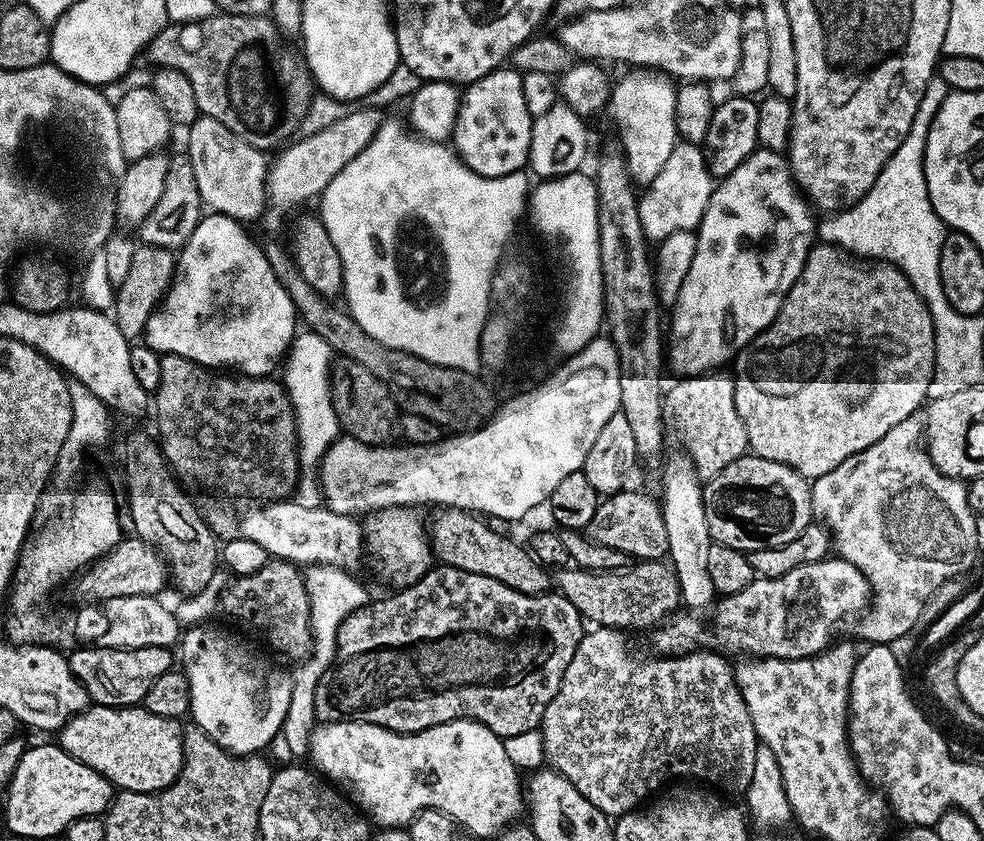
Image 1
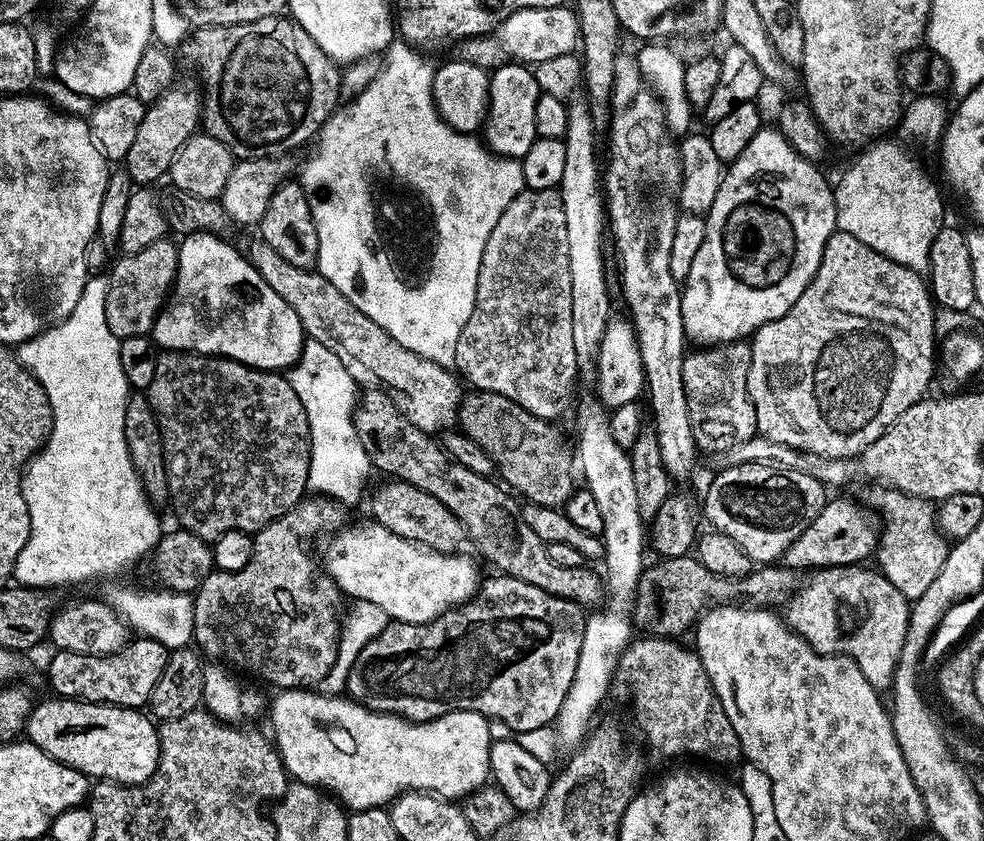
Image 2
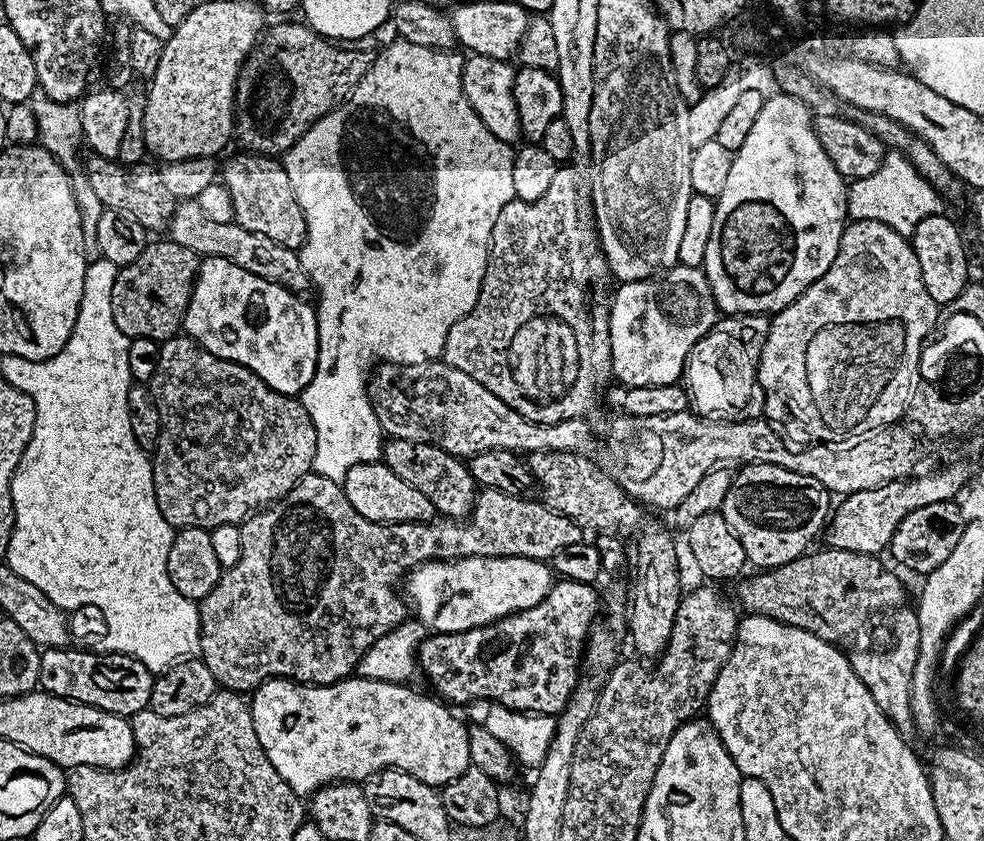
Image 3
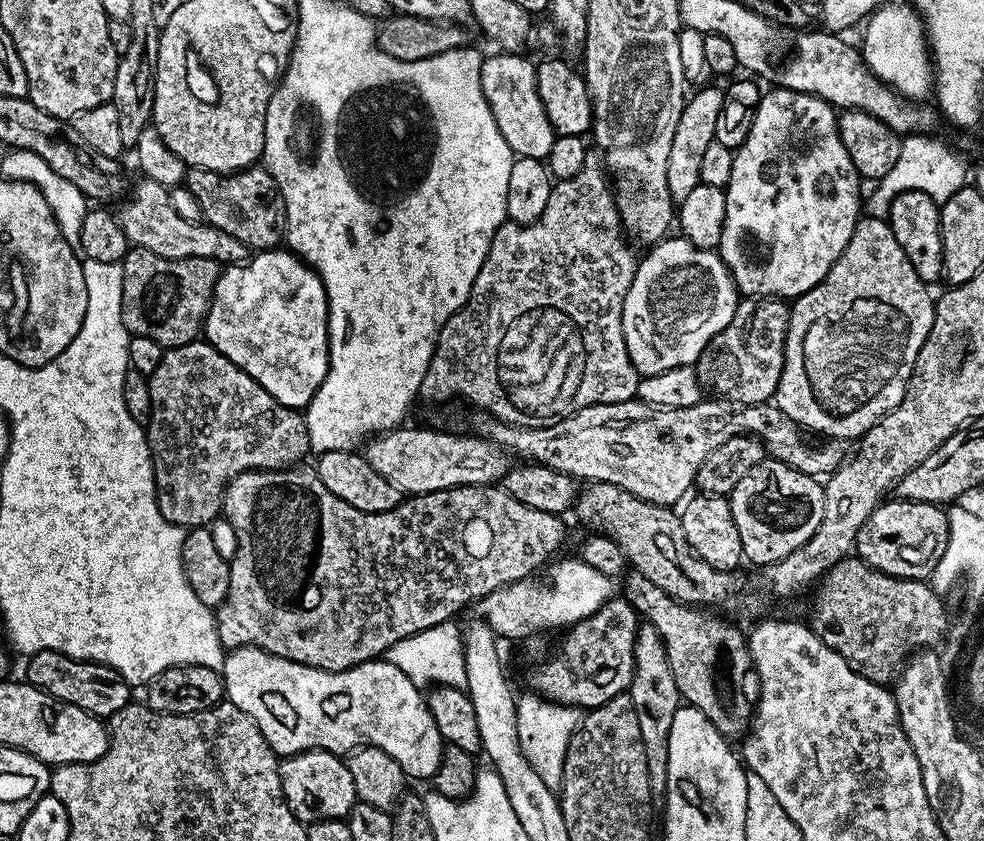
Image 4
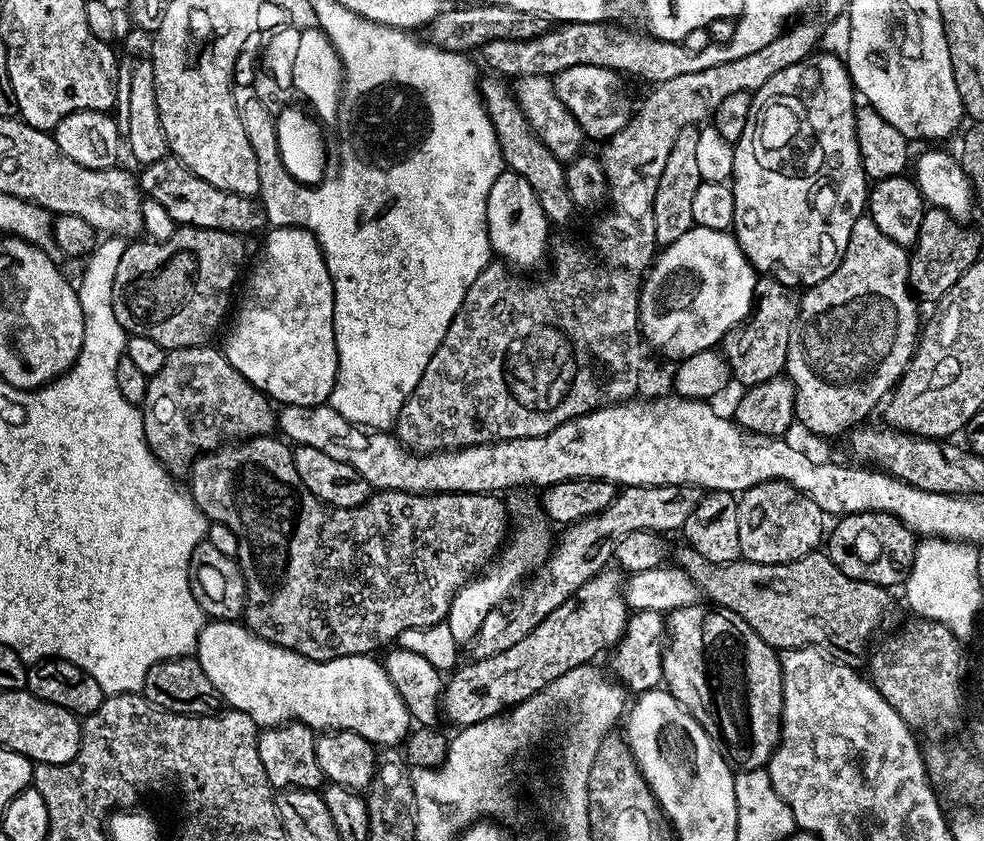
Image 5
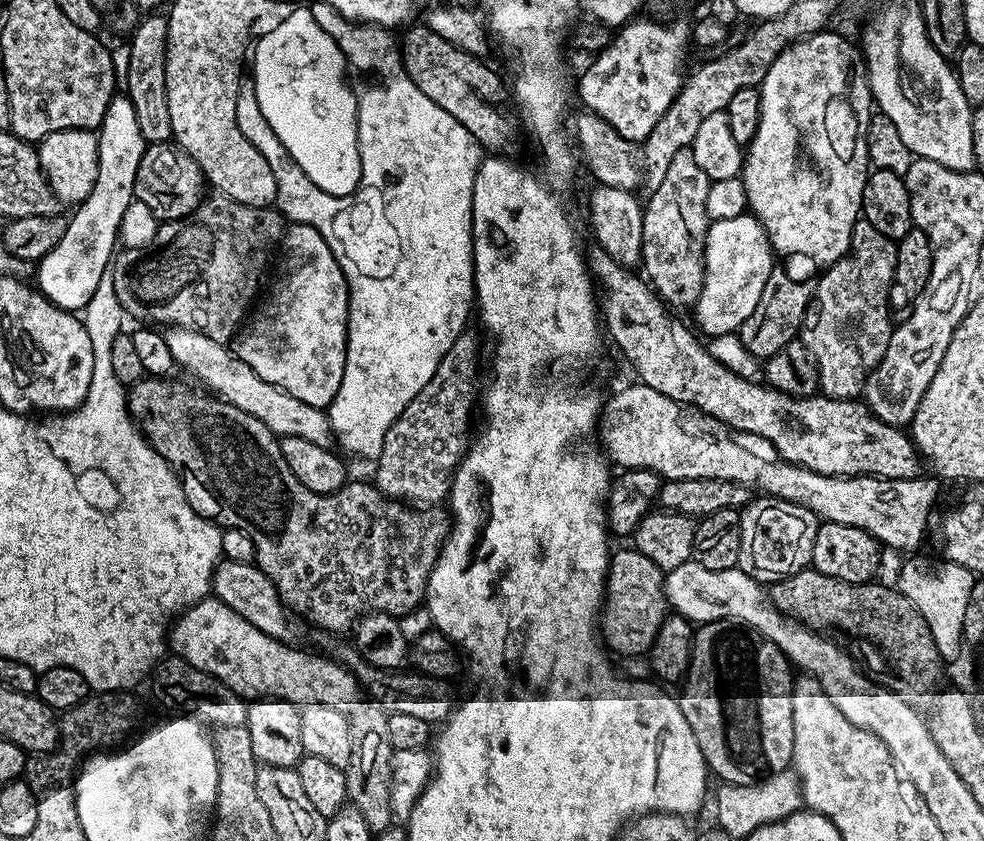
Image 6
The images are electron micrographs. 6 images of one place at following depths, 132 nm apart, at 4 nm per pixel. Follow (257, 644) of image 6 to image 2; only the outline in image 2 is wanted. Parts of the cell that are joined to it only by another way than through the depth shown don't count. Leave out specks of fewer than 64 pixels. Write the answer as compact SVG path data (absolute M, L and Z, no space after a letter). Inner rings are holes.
M284 690L276 697L271 697L270 712L272 708L272 732L276 751L280 753L280 760L284 763L284 771L288 773L293 781L308 784L312 788L318 788L325 793L331 794L345 809L352 812L361 812L367 808L383 808L391 805L392 801L402 792L431 792L433 796L442 796L453 802L476 792L479 788L485 787L490 780L490 746L494 739L491 732L488 717L477 712L451 712L445 716L439 716L433 720L404 720L401 716L389 716L383 712L371 712L363 708L351 698L343 695L326 696L316 690Z

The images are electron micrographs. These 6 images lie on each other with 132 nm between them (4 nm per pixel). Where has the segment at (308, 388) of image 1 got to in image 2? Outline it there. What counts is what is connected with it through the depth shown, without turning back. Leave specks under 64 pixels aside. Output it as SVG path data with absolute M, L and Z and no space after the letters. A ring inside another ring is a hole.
M313 343L300 351L300 357L287 373L294 394L306 410L312 435L312 453L308 471L308 487L317 496L327 496L337 504L351 506L360 500L364 475L370 472L368 451L356 436L354 413L358 403L358 385L350 378L346 366L326 346ZM330 388L336 388L336 400L329 400Z

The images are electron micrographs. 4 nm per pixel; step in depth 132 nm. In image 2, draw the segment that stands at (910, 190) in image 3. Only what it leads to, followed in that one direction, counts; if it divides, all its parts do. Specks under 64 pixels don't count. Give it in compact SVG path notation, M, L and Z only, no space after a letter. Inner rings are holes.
M873 142L859 153L860 156L844 173L840 176L840 181L835 181L834 195L836 197L836 227L841 232L850 234L854 238L858 238L858 242L866 242L866 246L870 246L878 254L882 254L886 258L890 258L894 262L898 262L902 266L906 266L910 270L921 274L927 273L930 269L930 250L934 246L934 238L938 234L938 230L945 223L944 220L944 200L940 197L940 192L936 189L936 184L920 169L920 164L907 152L904 148L899 148L896 144L880 144L884 142Z

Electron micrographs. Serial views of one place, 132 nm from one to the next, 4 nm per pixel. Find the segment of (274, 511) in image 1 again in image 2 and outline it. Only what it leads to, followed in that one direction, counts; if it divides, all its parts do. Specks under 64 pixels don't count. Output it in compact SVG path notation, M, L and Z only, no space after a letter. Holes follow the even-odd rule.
M375 522L345 527L339 534L333 535L324 552L324 564L332 581L339 586L345 597L352 596L353 601L365 600L382 606L393 621L402 624L425 624L437 620L442 613L462 604L467 604L478 591L482 576L476 573L476 564L468 556L447 556L429 548L421 548L413 540L402 538L386 526Z

